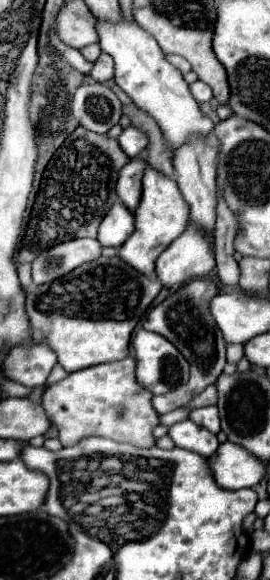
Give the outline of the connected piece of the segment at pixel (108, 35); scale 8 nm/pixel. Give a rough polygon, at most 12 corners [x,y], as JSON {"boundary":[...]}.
{"boundary":[[98,20],[116,84],[172,150],[210,134],[188,84],[138,24]]}

